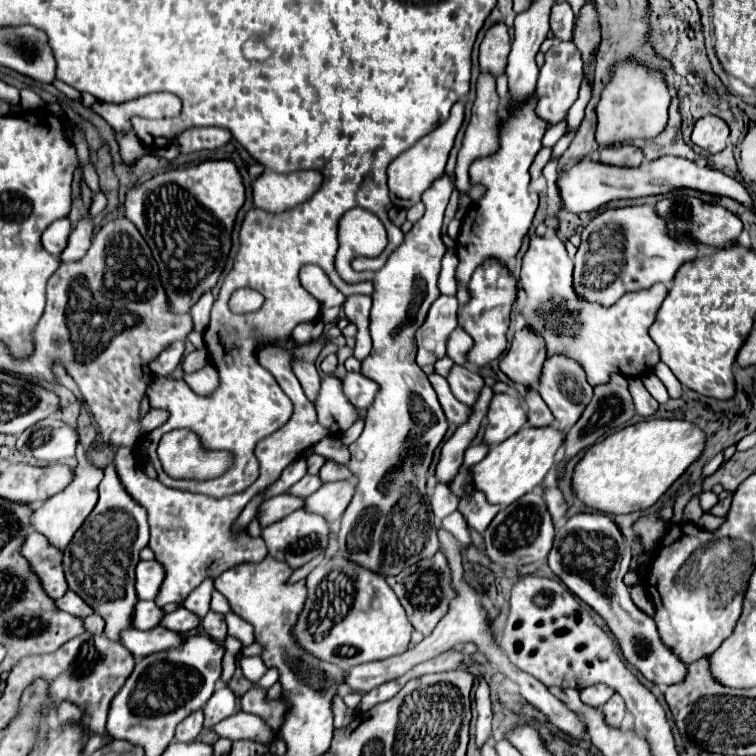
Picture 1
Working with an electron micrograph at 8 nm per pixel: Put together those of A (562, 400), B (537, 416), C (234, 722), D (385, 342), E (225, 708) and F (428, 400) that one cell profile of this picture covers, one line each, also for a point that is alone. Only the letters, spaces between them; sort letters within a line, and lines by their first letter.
A
B
C
D F
E

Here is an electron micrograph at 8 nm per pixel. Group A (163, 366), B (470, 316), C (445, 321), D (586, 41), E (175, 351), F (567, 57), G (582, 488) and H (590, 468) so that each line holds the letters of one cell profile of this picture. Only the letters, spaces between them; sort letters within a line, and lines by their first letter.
A E
B
C
D
F
G H

